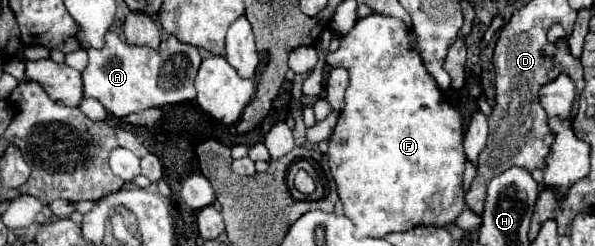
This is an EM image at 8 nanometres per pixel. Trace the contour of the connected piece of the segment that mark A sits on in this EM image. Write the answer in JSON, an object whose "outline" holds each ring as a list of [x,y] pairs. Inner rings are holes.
{"outline":[[[106,33],[106,45],[96,51],[88,51],[90,63],[82,71],[84,97],[92,97],[104,105],[114,117],[128,117],[152,107],[170,103],[182,103],[196,99],[194,77],[202,63],[202,57],[194,45],[180,43],[176,37],[168,37],[160,43],[160,49],[148,45],[128,45],[116,33]]]}

